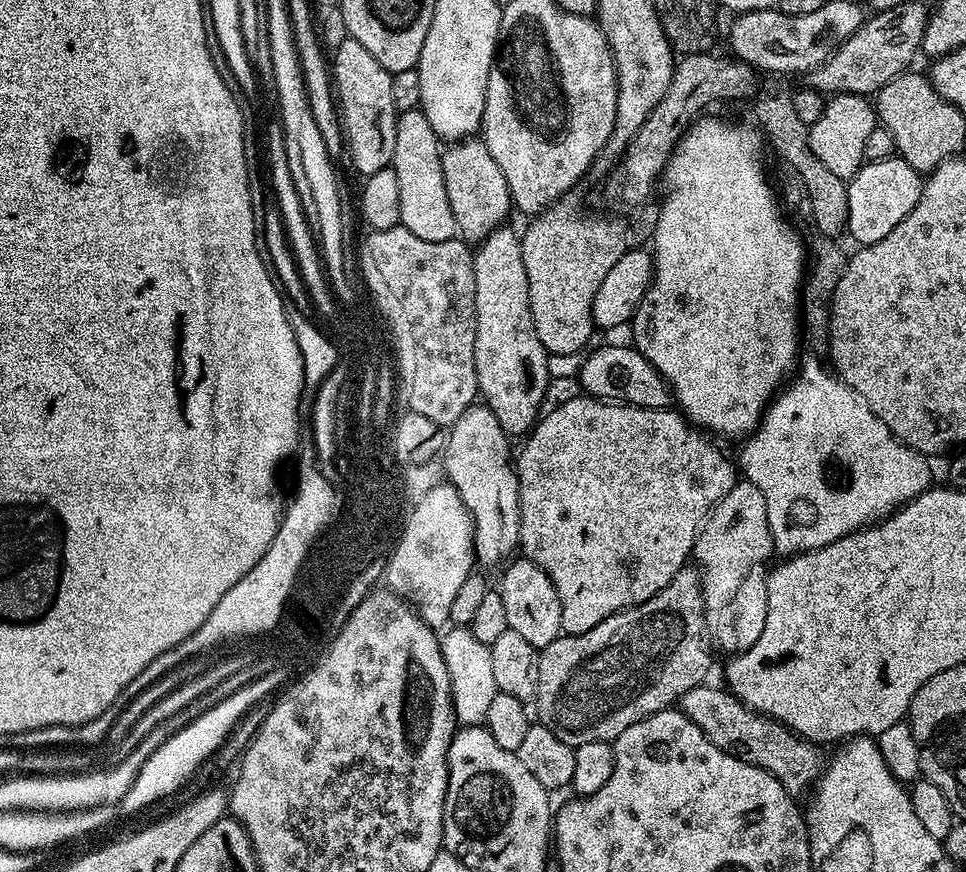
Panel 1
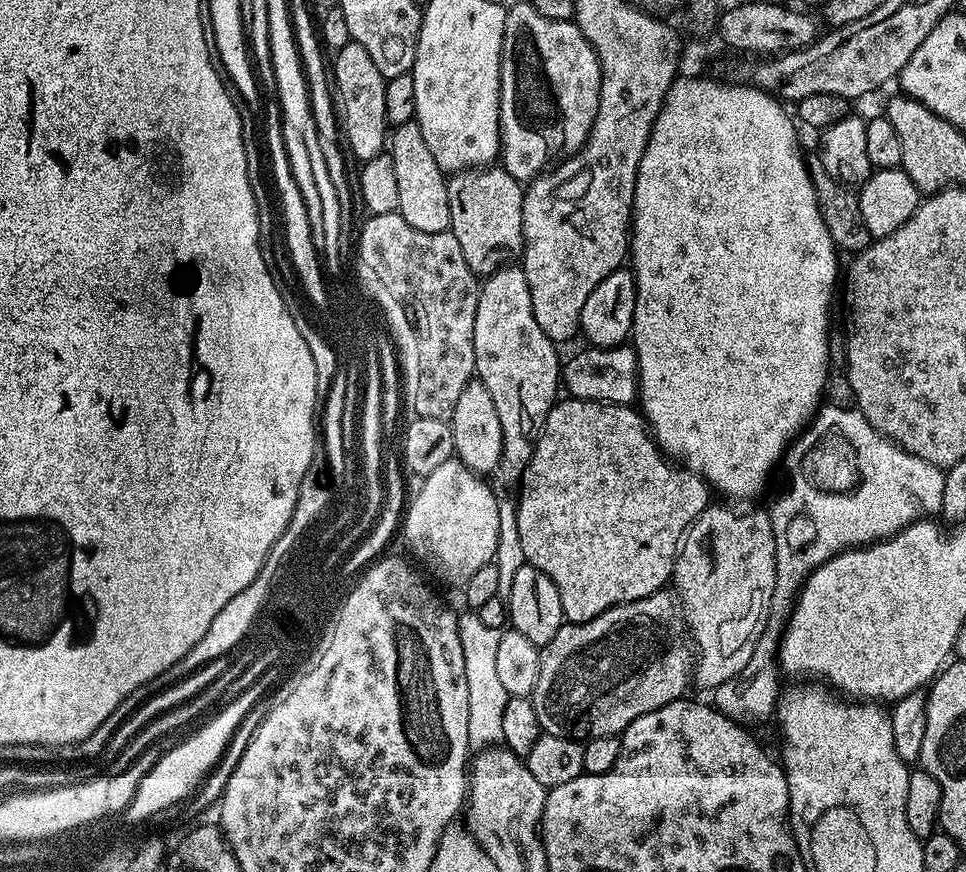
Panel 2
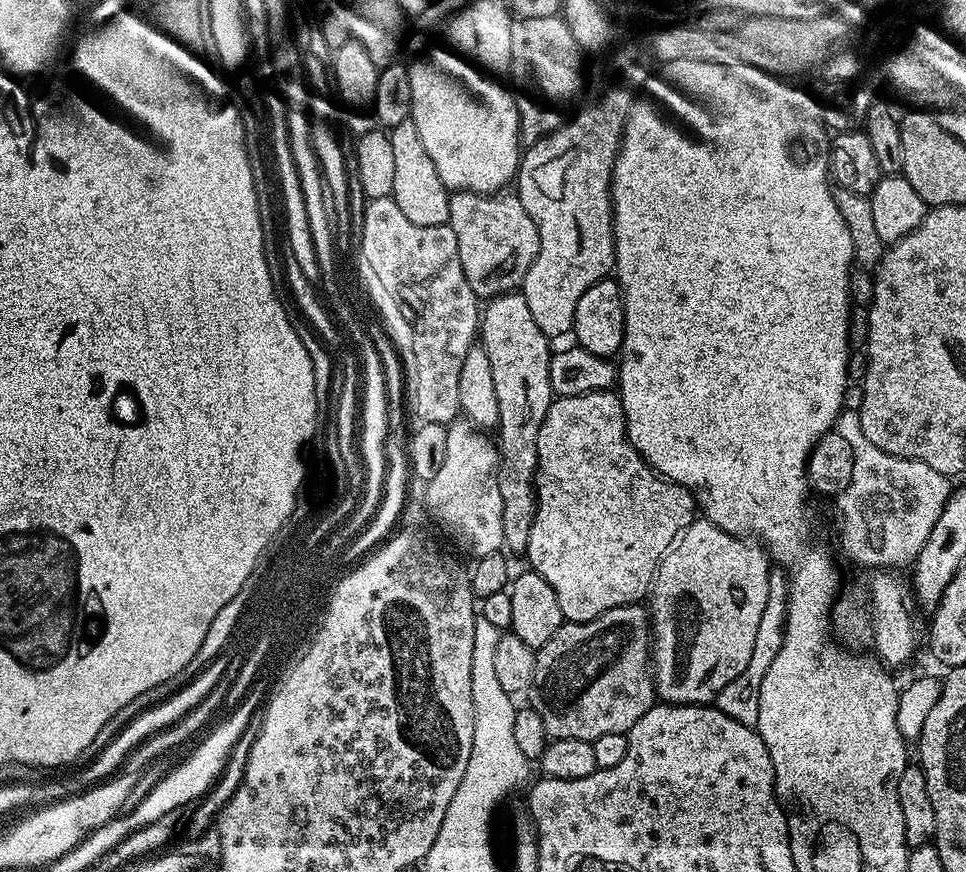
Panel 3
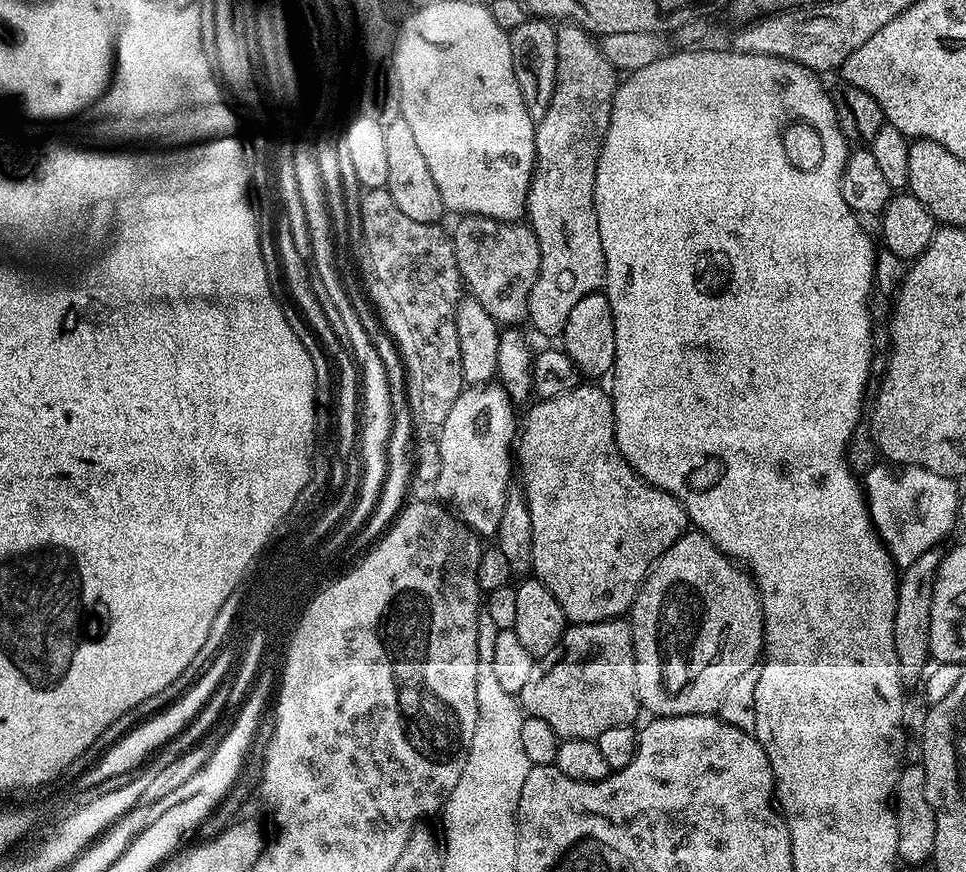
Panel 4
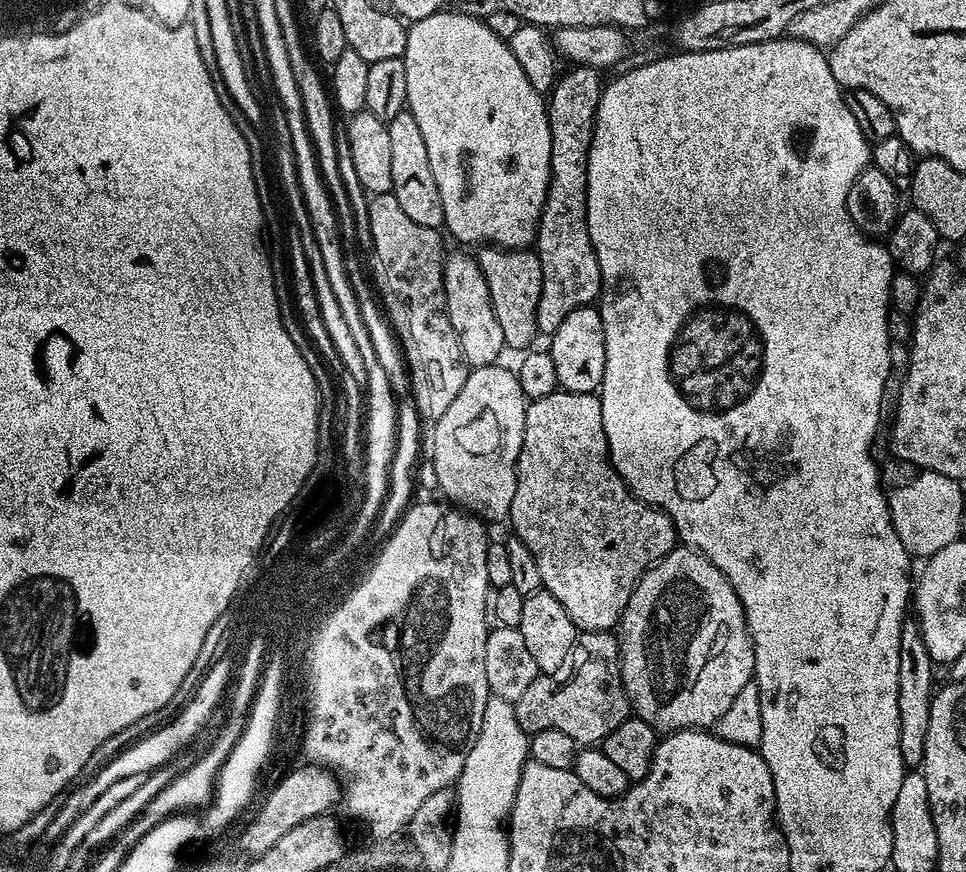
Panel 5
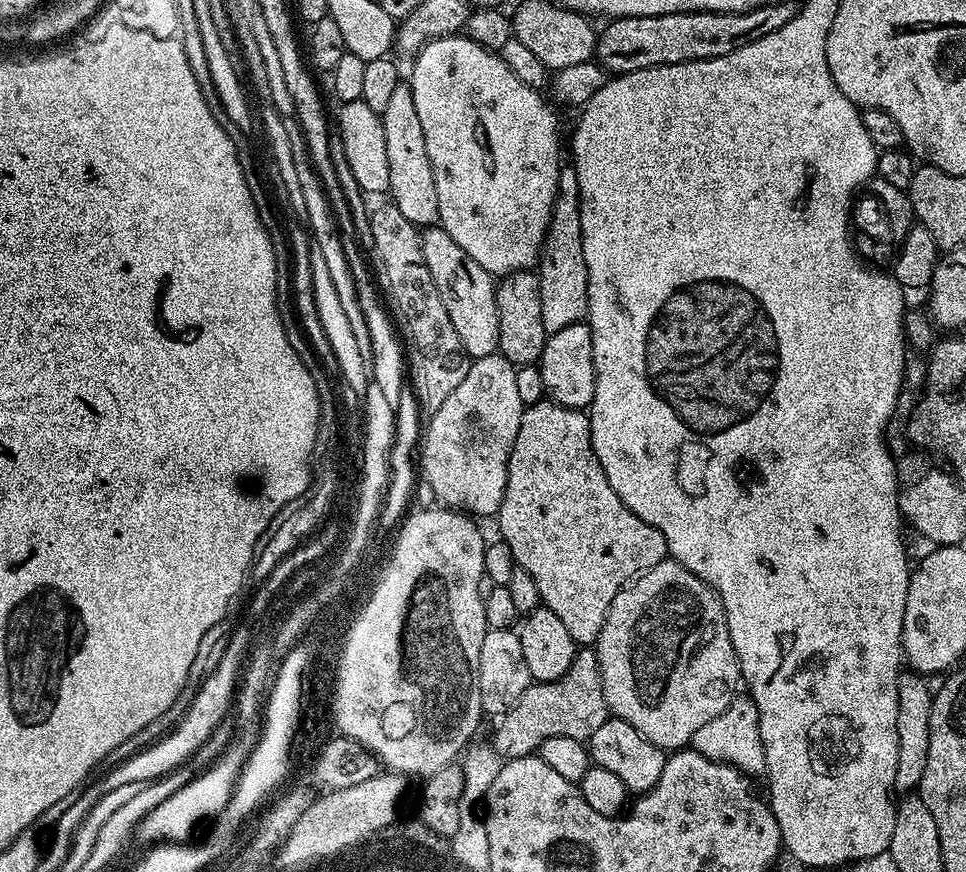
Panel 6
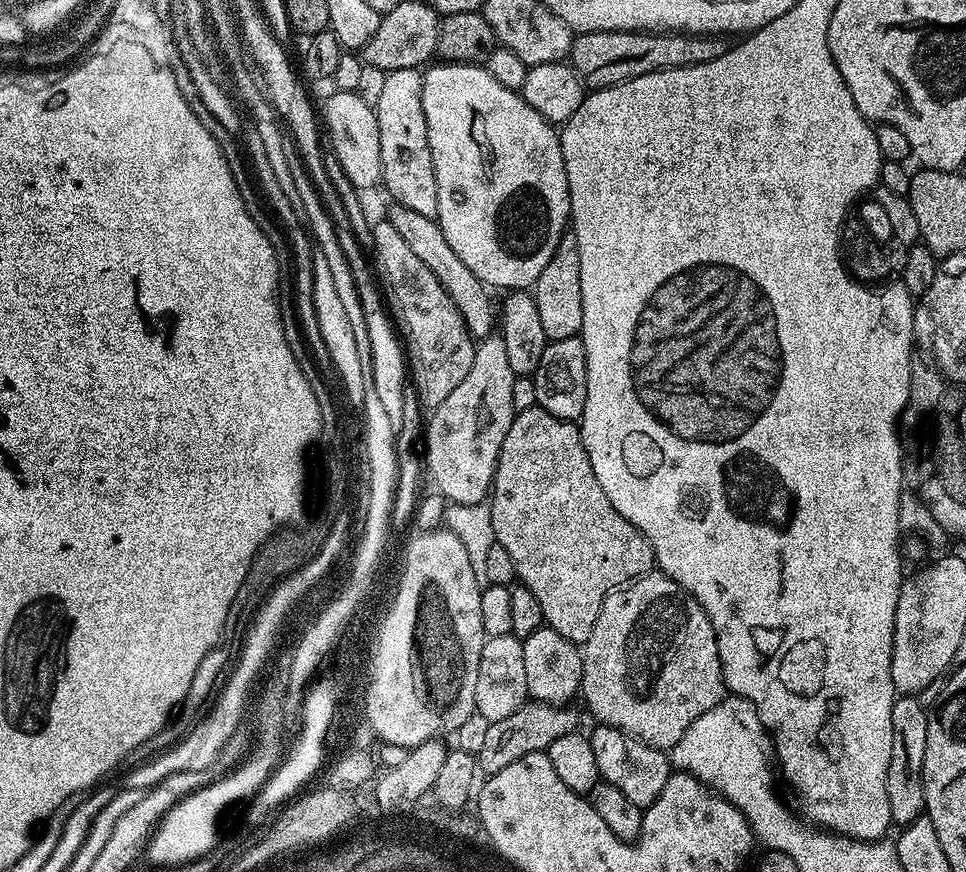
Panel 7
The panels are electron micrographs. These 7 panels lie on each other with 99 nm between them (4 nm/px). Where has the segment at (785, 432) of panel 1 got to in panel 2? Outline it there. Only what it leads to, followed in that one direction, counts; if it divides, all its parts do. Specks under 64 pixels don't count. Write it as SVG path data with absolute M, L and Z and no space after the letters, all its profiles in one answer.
M826 404L815 413L811 424L815 428L824 428L824 424L832 424L832 420L836 420L836 424L844 428L844 436L848 436L848 440L856 444L856 452L860 452L864 488L860 488L856 496L816 496L816 492L808 492L804 484L796 484L796 488L785 487L770 507L772 529L776 535L772 605L768 607L764 630L756 640L754 654L750 654L750 662L744 667L742 678L722 682L722 686L714 690L715 707L738 722L764 720L767 716L769 719L776 711L776 701L782 691L782 684L776 681L782 633L808 575L835 556L847 553L850 548L872 546L881 540L893 539L906 526L935 517L942 506L944 472L941 468L922 462L922 458L902 450L878 434L878 430L874 430L874 426L870 426L868 419L855 407L839 408L836 404Z

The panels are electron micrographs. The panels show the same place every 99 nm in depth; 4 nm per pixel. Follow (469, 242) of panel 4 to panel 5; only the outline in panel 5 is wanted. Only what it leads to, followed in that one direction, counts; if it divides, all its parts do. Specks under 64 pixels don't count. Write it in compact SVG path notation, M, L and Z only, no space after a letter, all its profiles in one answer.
M484 246L479 249L478 259L486 286L490 286L490 302L494 306L494 318L498 318L498 326L502 326L505 349L531 349L540 331L538 298L542 298L542 266L539 256L535 251L522 248Z

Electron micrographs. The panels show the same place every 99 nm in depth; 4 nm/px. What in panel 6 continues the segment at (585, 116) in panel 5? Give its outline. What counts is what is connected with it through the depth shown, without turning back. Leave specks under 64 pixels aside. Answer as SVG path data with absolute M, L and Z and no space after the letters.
M571 166L561 167L556 201L552 203L552 222L548 239L538 261L540 297L542 298L542 326L549 334L579 324L588 315L588 271L582 254L582 214L578 174Z

